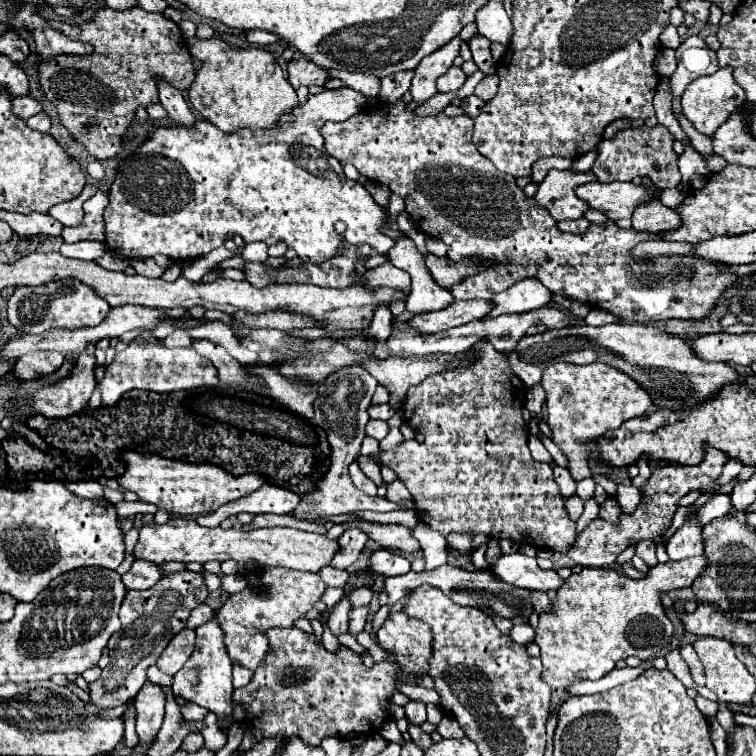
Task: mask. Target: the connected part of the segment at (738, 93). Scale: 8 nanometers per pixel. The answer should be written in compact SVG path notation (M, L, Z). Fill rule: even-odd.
M720 68L710 76L700 76L686 86L682 96L682 112L694 124L694 128L704 136L714 136L714 132L726 122L736 106L744 102L744 90L734 82L730 68Z

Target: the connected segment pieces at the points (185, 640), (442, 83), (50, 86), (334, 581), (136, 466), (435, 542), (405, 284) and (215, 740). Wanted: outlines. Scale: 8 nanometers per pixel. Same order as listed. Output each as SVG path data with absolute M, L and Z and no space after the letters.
M184 628L180 634L176 634L170 640L166 650L158 658L156 666L163 673L174 676L186 664L192 652L194 652L194 630Z
M452 66L446 74L442 74L438 80L436 80L436 88L438 92L456 92L466 80L466 74L462 72L462 68L458 66Z
M140 6L128 10L100 8L92 20L80 26L58 20L46 22L54 30L88 42L94 48L94 54L88 56L58 54L40 62L38 76L46 98L56 106L60 124L98 160L114 158L122 150L124 136L138 106L148 108L160 102L156 78L182 92L194 82L196 70L182 30L160 12L146 12Z
M324 566L318 574L320 574L320 578L324 580L326 586L346 586L346 582L348 582L348 570Z
M132 450L122 452L122 462L126 464L126 470L122 476L116 476L116 482L124 490L134 492L142 502L156 504L158 510L166 510L172 516L192 516L202 512L214 512L222 504L242 498L266 482L258 478L258 474L232 476L218 466L188 464L188 462L168 460L152 454L138 454Z
M419 522L413 529L413 536L418 540L424 553L426 570L447 563L446 538L439 532L432 530L423 522Z
M384 262L372 270L366 270L364 274L354 272L352 274L354 284L362 284L362 286L390 286L390 288L402 288L404 292L410 290L410 276L404 270L398 270L396 266L392 266L390 262Z
M208 712L204 718L204 746L210 752L218 752L226 744L226 732L218 726L218 716L214 712Z

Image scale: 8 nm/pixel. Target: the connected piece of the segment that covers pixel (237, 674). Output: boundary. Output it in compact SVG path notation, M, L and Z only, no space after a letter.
M234 664L234 686L246 686L252 678L252 670L240 666L240 664Z

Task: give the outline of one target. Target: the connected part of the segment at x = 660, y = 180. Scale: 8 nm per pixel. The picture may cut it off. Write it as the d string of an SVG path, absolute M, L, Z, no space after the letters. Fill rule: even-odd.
M664 126L656 128L630 128L618 132L612 140L602 140L598 144L598 158L592 166L598 182L630 182L634 176L648 176L658 188L676 188L680 184L680 172L676 162L676 152L672 150L672 134Z

